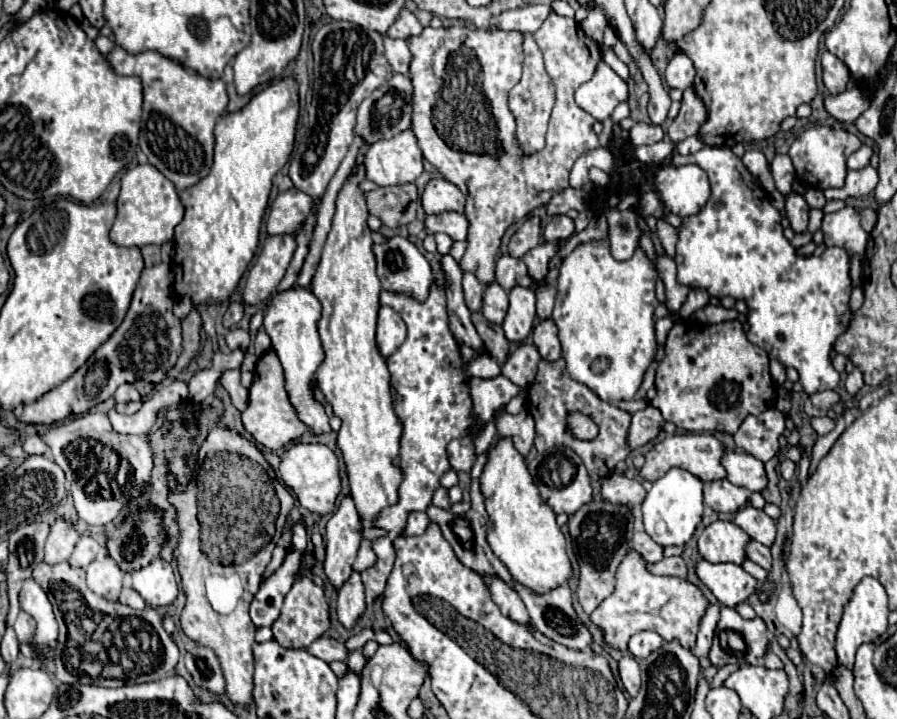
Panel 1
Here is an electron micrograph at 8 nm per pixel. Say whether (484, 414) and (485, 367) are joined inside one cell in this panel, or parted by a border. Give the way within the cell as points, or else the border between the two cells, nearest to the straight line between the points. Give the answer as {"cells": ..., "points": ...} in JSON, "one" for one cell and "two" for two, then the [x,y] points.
{"cells":"two","points":[[469,378],[493,379],[498,378],[500,375],[502,375]]}

